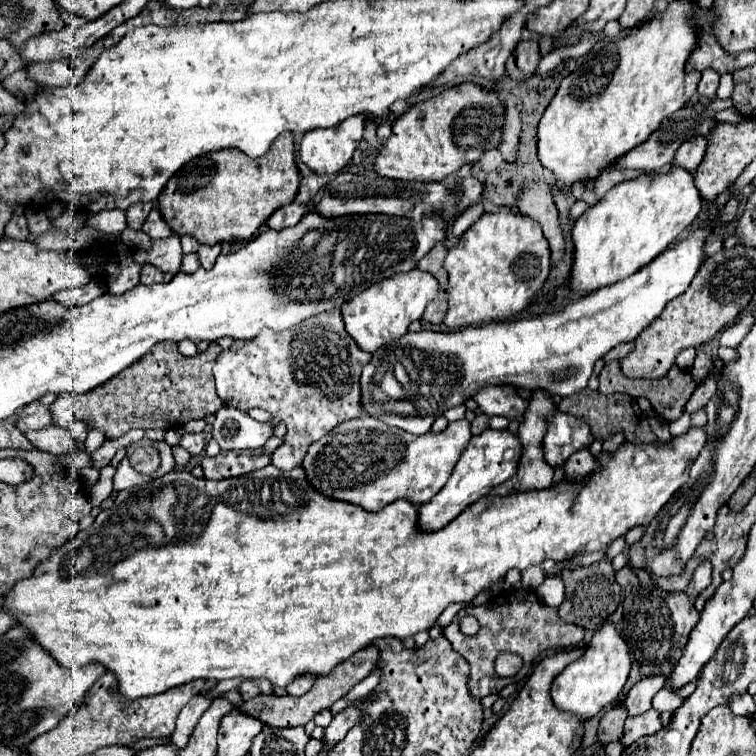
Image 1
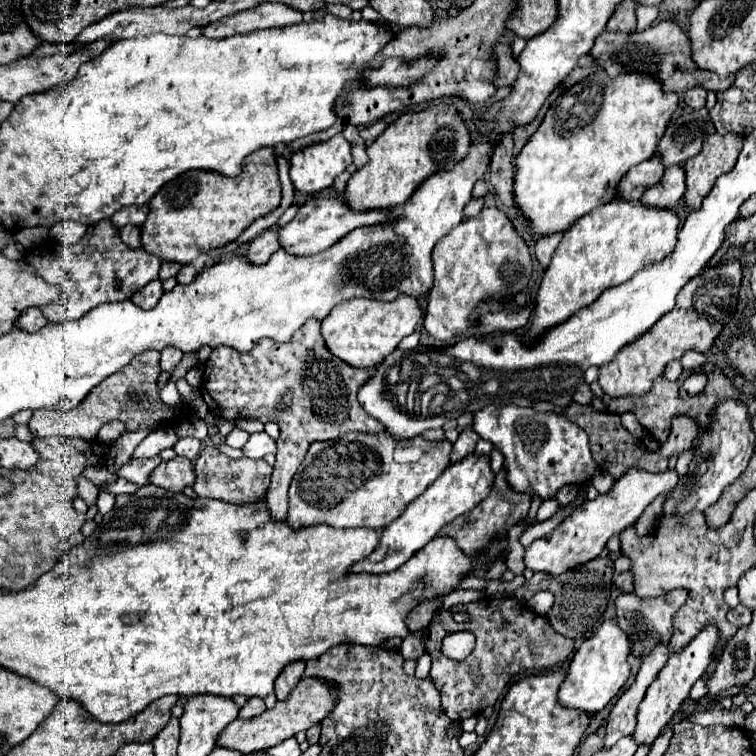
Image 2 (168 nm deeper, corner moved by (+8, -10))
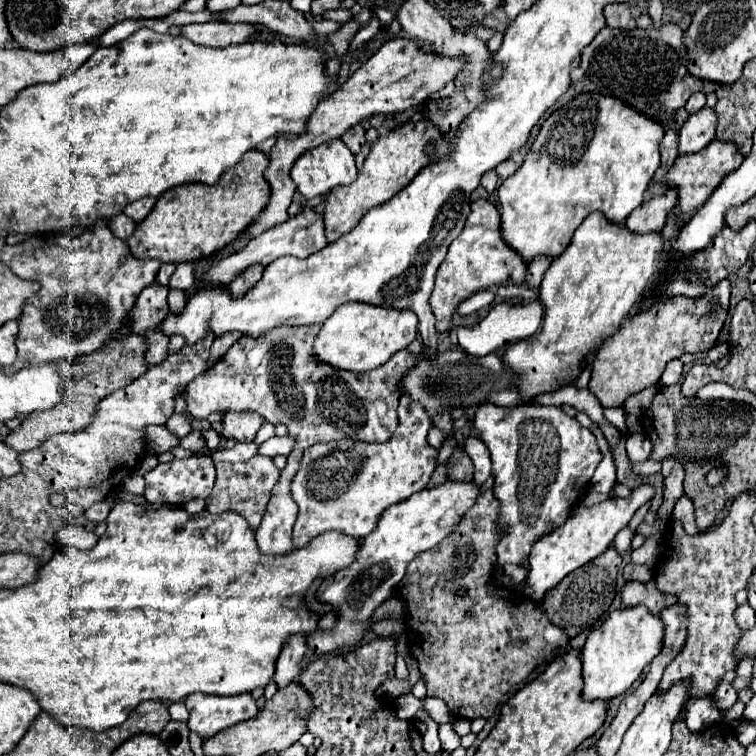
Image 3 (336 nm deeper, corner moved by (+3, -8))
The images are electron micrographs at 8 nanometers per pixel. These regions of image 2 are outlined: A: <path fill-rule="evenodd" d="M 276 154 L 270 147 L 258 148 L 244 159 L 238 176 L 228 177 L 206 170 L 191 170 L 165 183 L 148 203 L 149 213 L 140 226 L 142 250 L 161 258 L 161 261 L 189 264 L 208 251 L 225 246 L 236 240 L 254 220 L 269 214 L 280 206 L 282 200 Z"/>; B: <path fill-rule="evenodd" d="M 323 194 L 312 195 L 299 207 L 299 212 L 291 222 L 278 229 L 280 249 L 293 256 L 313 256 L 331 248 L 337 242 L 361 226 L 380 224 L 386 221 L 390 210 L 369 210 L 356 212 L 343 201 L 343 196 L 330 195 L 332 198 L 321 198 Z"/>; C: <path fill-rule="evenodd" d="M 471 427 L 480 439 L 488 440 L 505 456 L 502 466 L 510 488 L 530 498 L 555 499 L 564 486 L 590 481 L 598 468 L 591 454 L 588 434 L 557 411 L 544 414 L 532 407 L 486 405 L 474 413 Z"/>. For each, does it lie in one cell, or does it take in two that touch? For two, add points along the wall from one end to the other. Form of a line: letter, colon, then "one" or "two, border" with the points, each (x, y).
A: one
B: one
C: one

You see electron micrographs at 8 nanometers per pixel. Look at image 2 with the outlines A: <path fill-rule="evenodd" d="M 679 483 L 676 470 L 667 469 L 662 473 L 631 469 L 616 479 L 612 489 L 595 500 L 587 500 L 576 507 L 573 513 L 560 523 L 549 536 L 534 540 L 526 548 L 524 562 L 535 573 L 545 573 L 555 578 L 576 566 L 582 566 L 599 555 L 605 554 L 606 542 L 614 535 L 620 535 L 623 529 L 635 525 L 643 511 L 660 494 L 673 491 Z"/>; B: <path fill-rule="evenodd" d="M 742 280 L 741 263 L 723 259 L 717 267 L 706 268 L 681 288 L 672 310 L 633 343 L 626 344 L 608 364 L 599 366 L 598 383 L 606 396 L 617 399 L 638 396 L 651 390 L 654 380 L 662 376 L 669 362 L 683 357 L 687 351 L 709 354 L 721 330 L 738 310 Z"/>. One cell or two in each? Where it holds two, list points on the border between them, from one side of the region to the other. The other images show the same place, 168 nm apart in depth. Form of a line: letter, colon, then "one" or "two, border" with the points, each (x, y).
A: one
B: one

